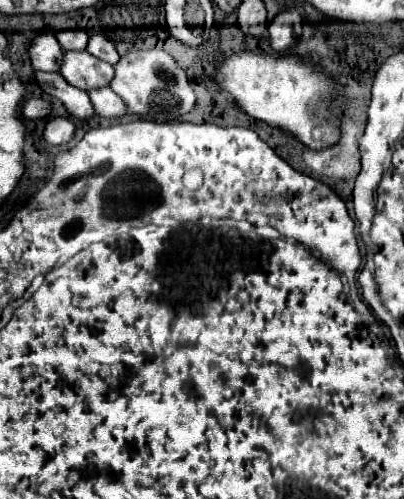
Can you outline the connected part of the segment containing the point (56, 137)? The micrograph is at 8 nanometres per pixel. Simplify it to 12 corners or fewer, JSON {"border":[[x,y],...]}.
{"border":[[49,117],[43,137],[51,145],[65,145],[75,133],[67,117]]}

